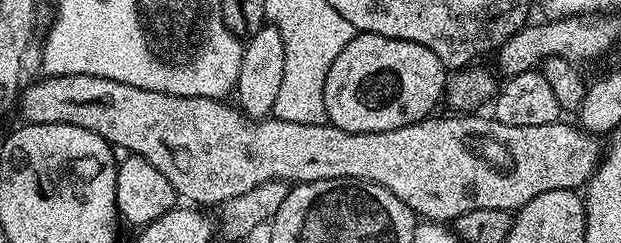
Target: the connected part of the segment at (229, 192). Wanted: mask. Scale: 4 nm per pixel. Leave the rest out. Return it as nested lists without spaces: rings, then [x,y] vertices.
[[[52,75],[42,77],[39,83],[34,83],[31,87],[26,85],[21,88],[21,103],[23,120],[26,123],[39,123],[40,125],[80,125],[80,129],[88,129],[92,133],[104,137],[104,141],[110,144],[111,147],[115,149],[121,149],[123,147],[123,152],[138,155],[142,159],[148,160],[152,165],[156,165],[156,169],[160,169],[160,173],[164,173],[164,177],[168,177],[168,181],[172,185],[174,192],[190,205],[206,205],[202,203],[223,205],[228,201],[232,201],[233,198],[240,197],[241,194],[248,193],[256,188],[256,186],[264,184],[264,181],[272,181],[273,179],[282,179],[289,185],[311,183],[312,181],[328,181],[329,179],[359,179],[365,183],[375,183],[384,189],[388,189],[388,193],[400,197],[400,201],[404,201],[404,205],[408,205],[408,209],[412,209],[415,216],[421,217],[423,220],[453,221],[472,209],[504,209],[505,211],[514,213],[528,201],[532,201],[532,197],[540,197],[540,193],[552,193],[552,189],[573,191],[575,189],[585,188],[600,162],[600,147],[598,151],[599,140],[595,136],[589,135],[587,131],[582,130],[581,127],[575,125],[573,122],[570,122],[570,124],[565,123],[565,121],[549,123],[548,125],[504,125],[499,119],[495,119],[489,114],[486,114],[486,116],[468,115],[472,113],[454,113],[456,115],[452,116],[451,119],[431,117],[429,119],[422,119],[419,123],[404,125],[400,129],[388,129],[380,133],[348,133],[344,129],[327,125],[326,123],[321,123],[320,125],[300,125],[296,121],[284,121],[283,119],[275,119],[273,117],[252,120],[248,116],[243,115],[237,106],[231,105],[229,107],[229,102],[220,99],[169,95],[168,93],[160,93],[159,91],[140,89],[136,85],[124,85],[120,81],[112,81],[108,77],[92,77],[91,75]]]

